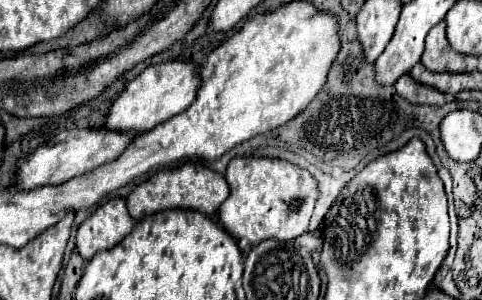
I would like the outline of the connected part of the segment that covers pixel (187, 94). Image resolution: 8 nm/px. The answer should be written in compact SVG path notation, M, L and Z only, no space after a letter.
M163 61L159 65L151 65L139 77L129 81L125 91L113 101L105 127L111 131L133 131L133 133L151 131L157 125L185 111L197 97L199 89L201 89L201 77L193 63Z

